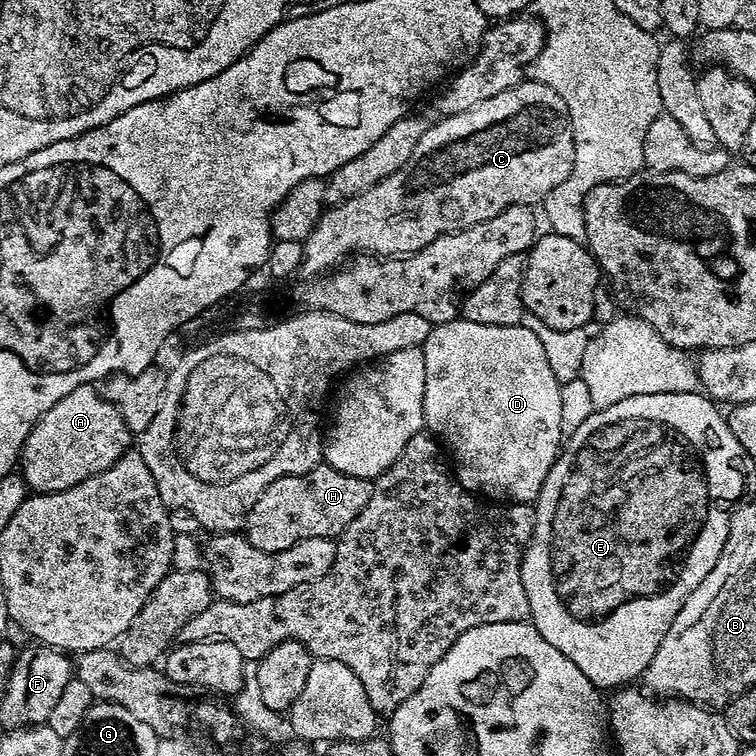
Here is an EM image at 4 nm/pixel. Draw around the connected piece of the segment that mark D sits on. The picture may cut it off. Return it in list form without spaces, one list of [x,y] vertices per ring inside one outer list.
[[[457,318],[437,324],[424,339],[426,364],[424,423],[456,459],[454,475],[467,492],[500,502],[532,502],[562,447],[561,385],[550,374],[539,337],[525,326],[486,326]]]

